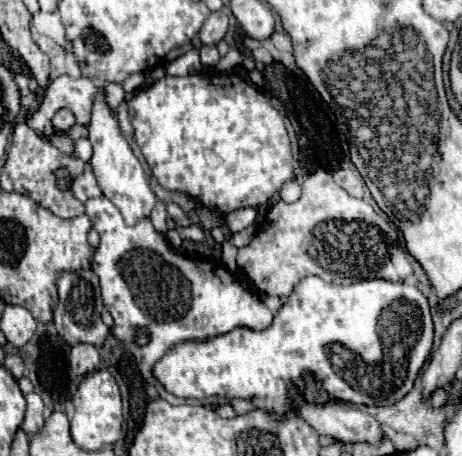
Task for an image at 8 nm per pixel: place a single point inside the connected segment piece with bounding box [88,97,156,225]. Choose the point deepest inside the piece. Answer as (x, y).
(119, 175)

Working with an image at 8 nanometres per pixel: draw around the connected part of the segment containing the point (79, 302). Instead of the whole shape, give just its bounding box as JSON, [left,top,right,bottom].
[54,269,108,347]

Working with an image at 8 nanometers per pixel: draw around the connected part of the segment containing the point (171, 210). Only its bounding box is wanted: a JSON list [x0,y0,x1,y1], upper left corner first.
[166,203,190,227]

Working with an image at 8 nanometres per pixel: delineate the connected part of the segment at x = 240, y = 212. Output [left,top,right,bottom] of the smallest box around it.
[226,208,257,233]

